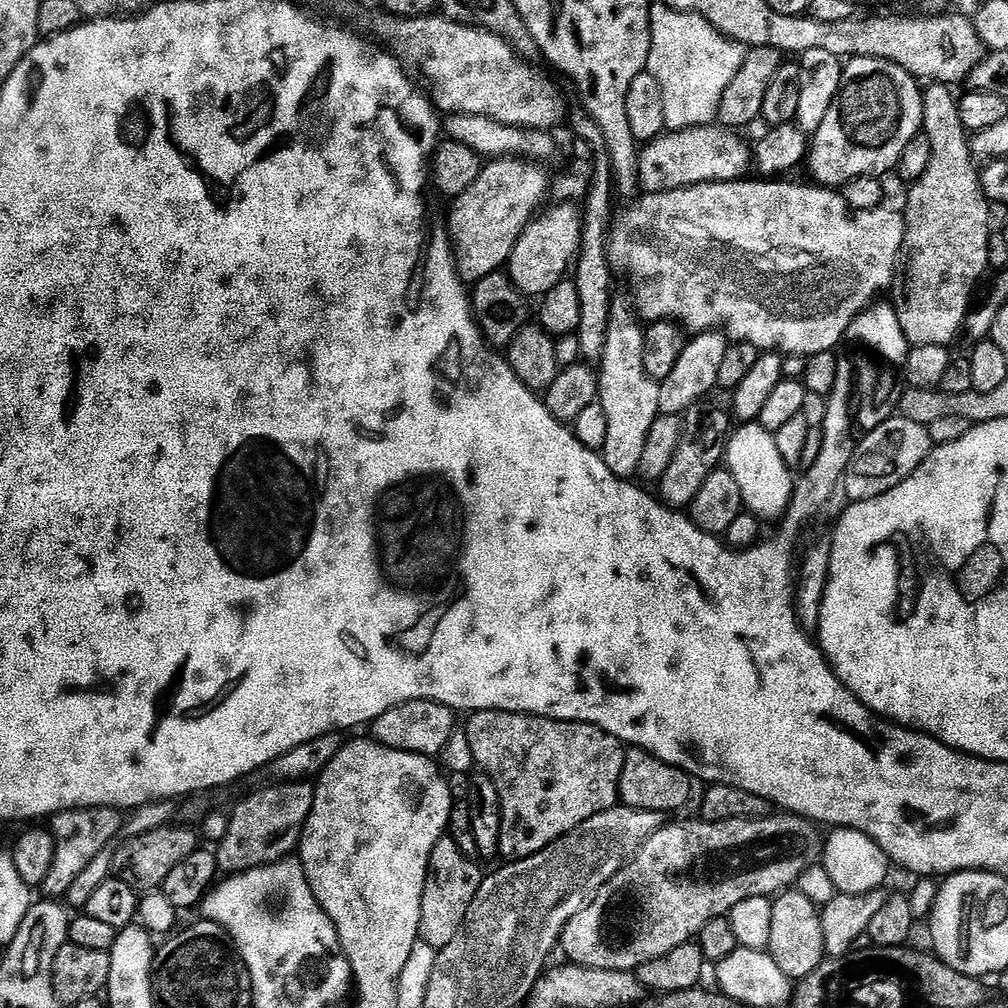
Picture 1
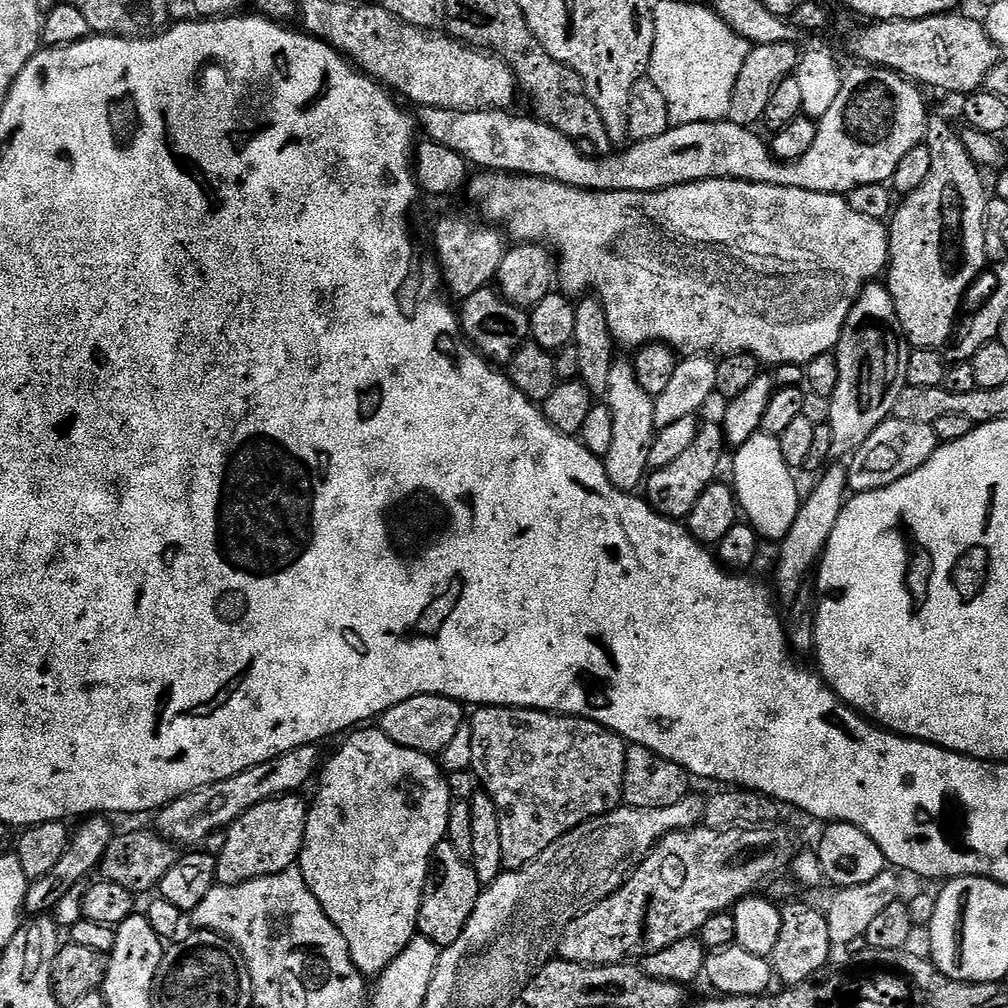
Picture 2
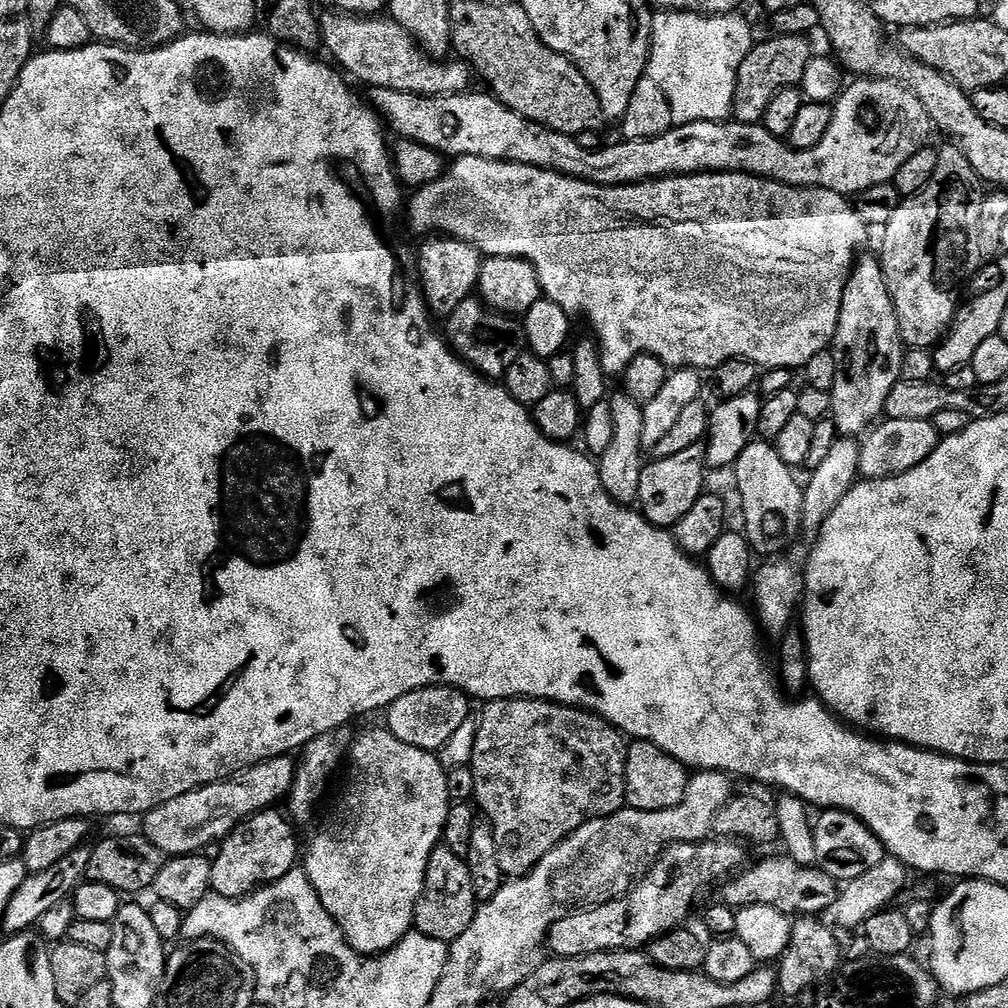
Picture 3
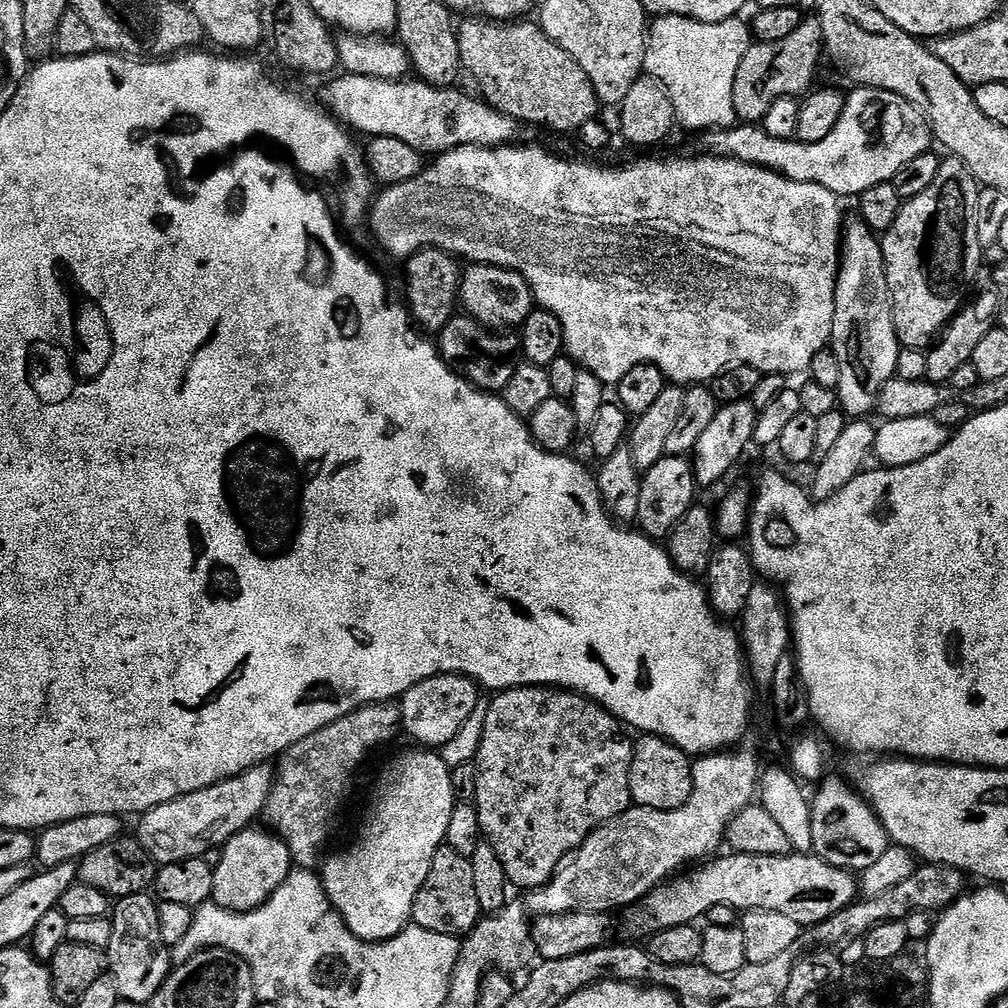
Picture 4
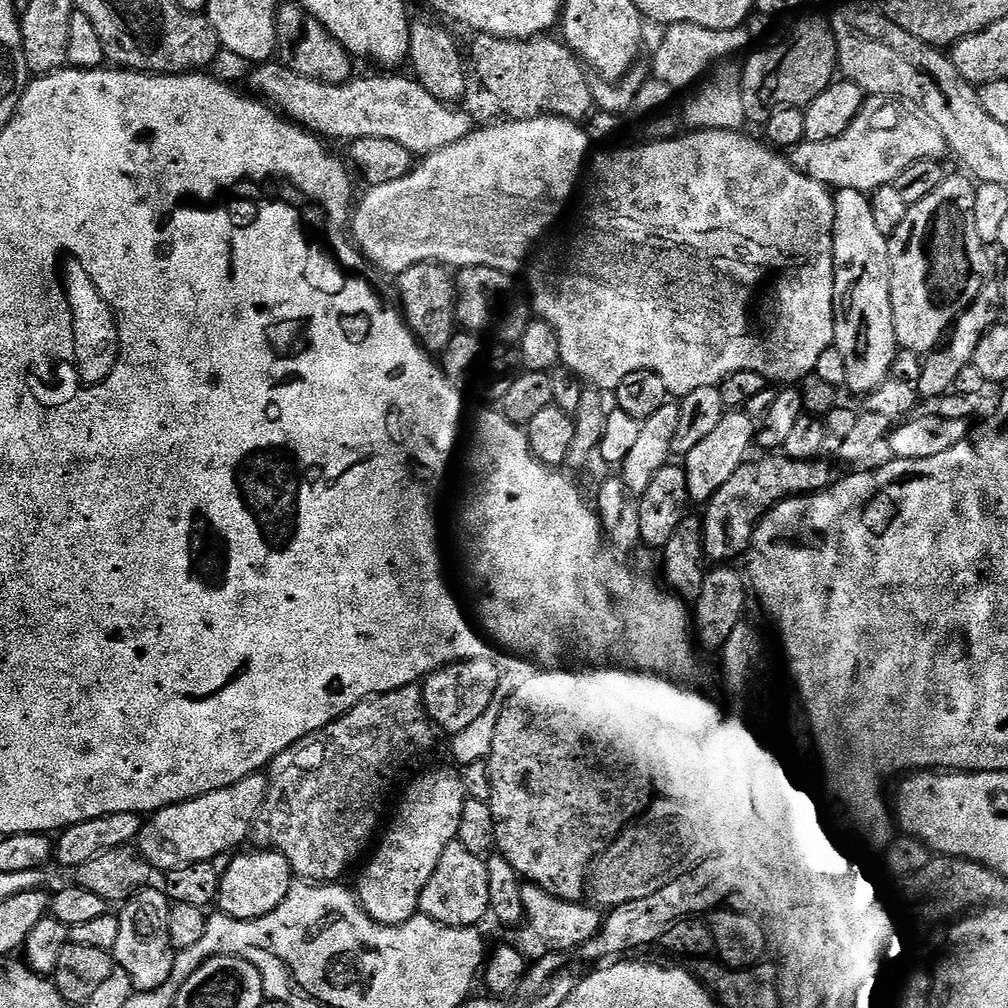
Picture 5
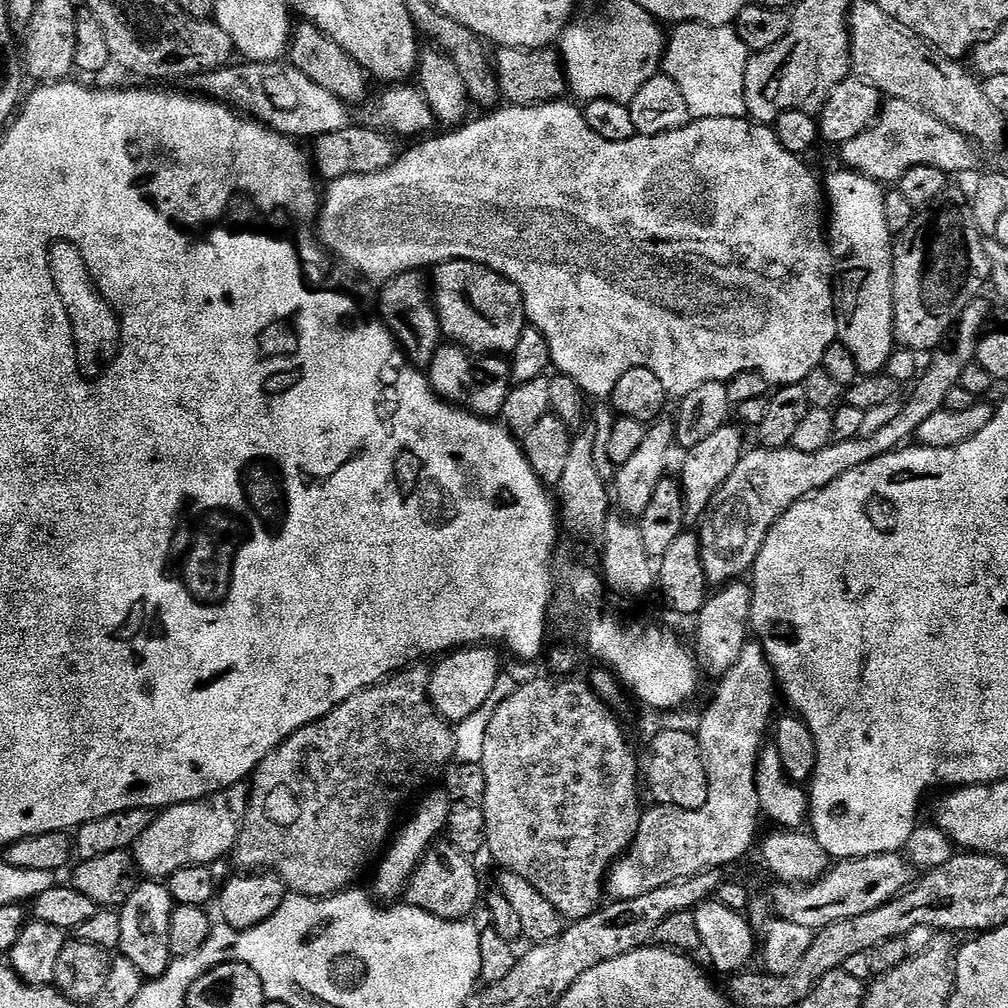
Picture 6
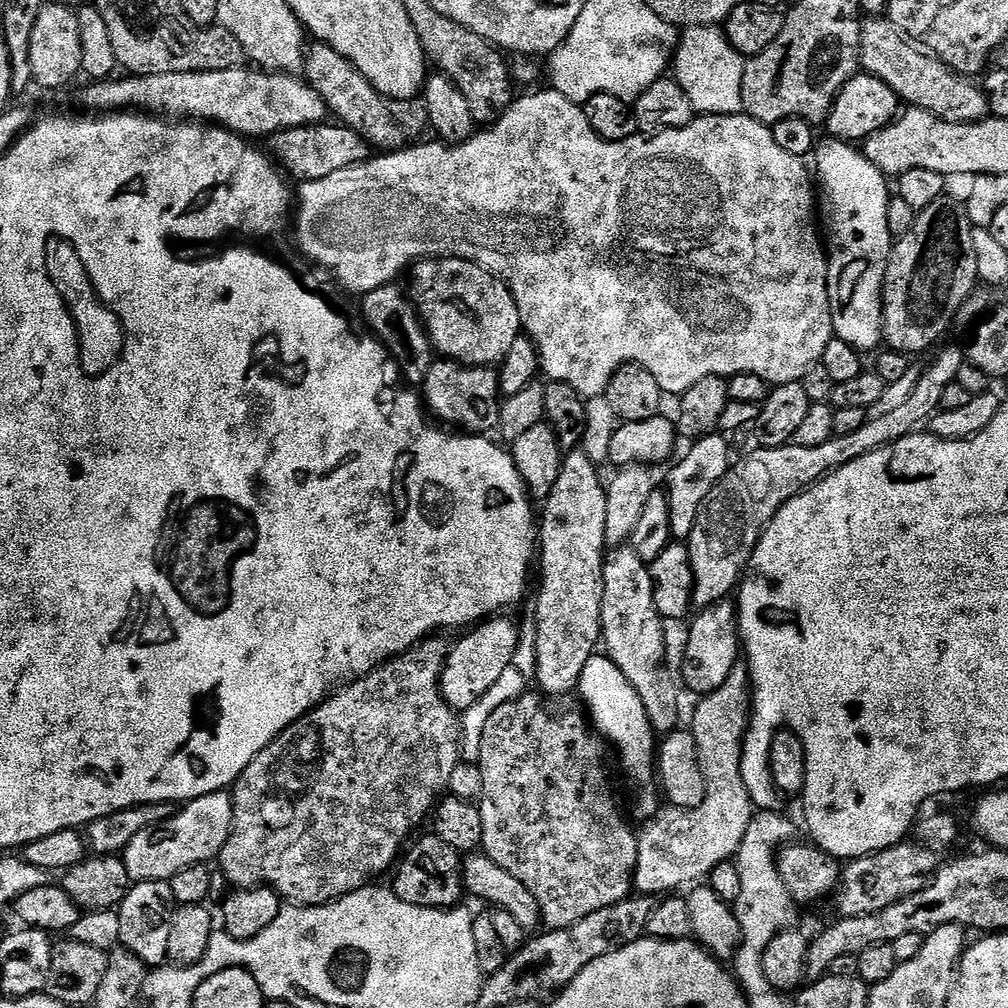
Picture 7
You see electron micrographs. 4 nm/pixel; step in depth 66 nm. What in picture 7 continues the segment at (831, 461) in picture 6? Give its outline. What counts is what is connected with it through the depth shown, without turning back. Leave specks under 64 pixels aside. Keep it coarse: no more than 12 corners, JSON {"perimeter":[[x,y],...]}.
{"perimeter":[[963,347],[905,403],[822,446],[757,447],[686,541],[697,609],[737,591],[786,502],[941,411]]}

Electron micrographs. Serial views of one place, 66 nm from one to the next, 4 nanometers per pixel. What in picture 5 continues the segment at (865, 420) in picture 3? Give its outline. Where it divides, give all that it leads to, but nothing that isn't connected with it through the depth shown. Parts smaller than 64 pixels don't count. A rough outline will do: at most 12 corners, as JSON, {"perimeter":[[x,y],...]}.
{"perimeter":[[834,199],[834,347],[847,391],[898,351],[888,237],[872,201]]}

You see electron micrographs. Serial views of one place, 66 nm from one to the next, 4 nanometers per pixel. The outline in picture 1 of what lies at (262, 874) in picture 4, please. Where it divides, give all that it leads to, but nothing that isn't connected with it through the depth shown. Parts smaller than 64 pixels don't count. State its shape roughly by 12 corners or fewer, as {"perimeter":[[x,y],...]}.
{"perimeter":[[276,782],[230,812],[216,867],[289,859],[314,806],[308,782]]}

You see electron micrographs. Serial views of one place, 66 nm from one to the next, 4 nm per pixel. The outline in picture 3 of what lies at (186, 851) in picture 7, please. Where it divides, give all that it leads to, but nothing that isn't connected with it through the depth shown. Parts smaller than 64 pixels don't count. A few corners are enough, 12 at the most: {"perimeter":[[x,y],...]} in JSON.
{"perimeter":[[291,755],[143,813],[168,858],[211,849],[292,788]]}

